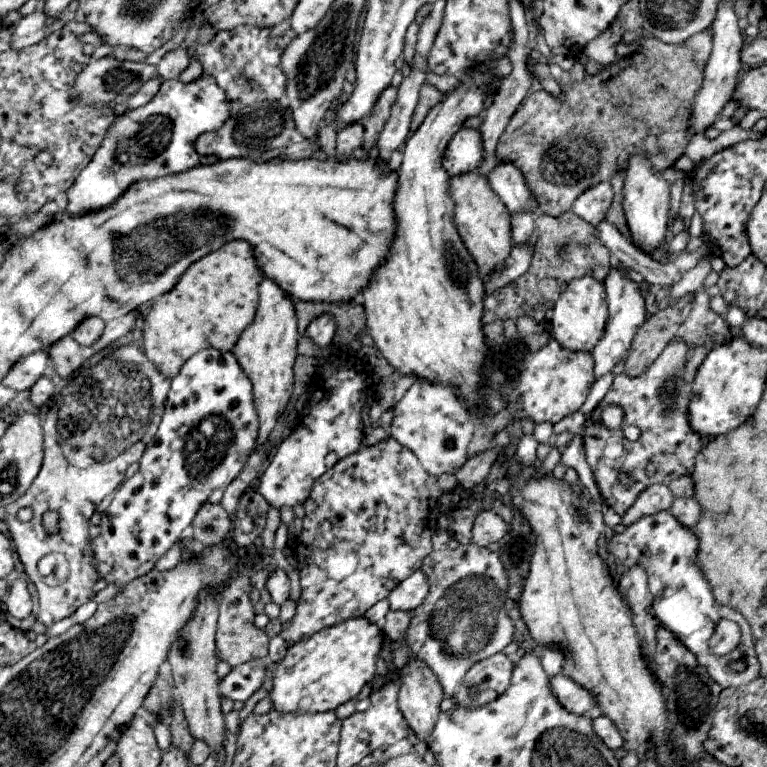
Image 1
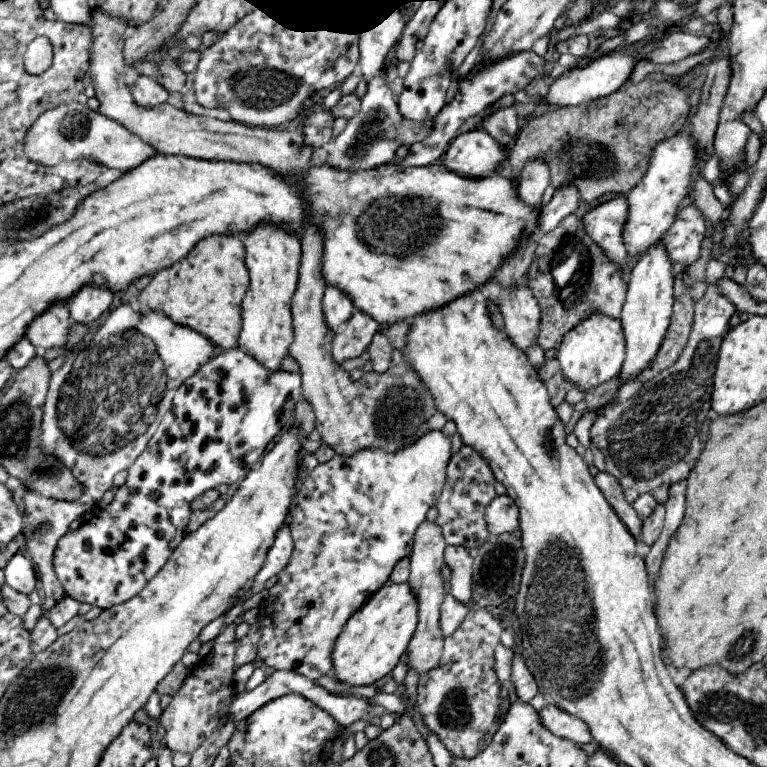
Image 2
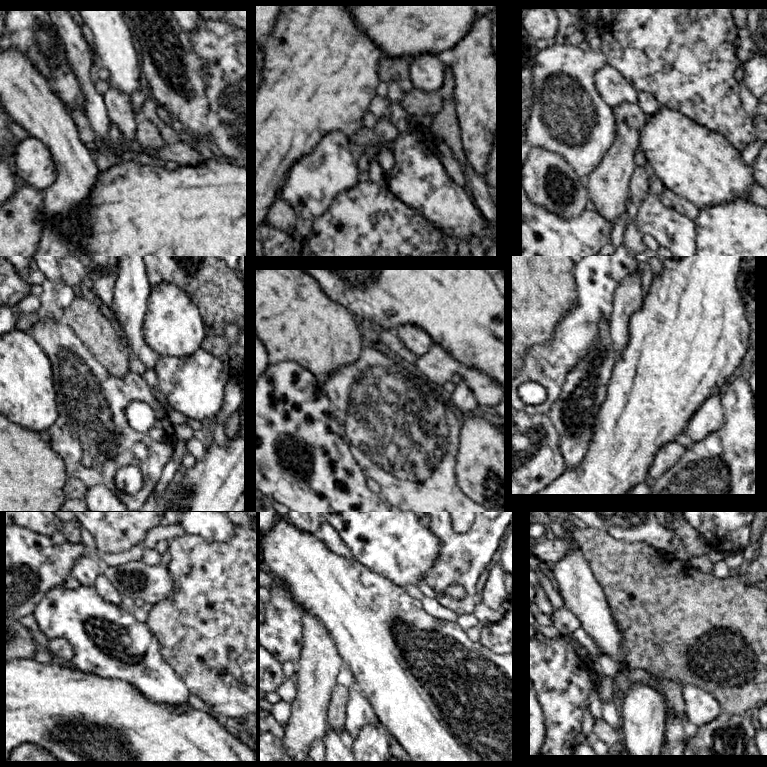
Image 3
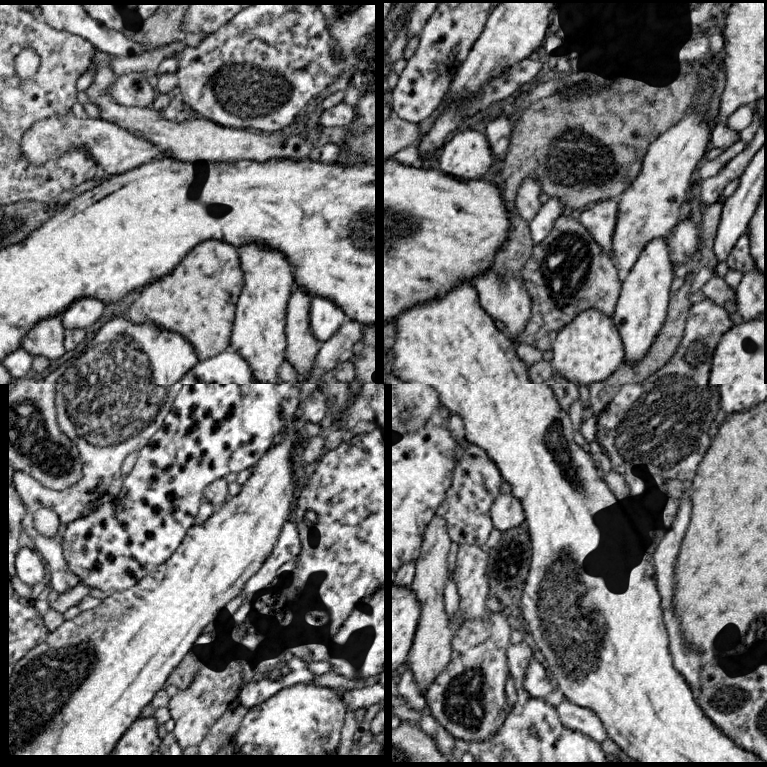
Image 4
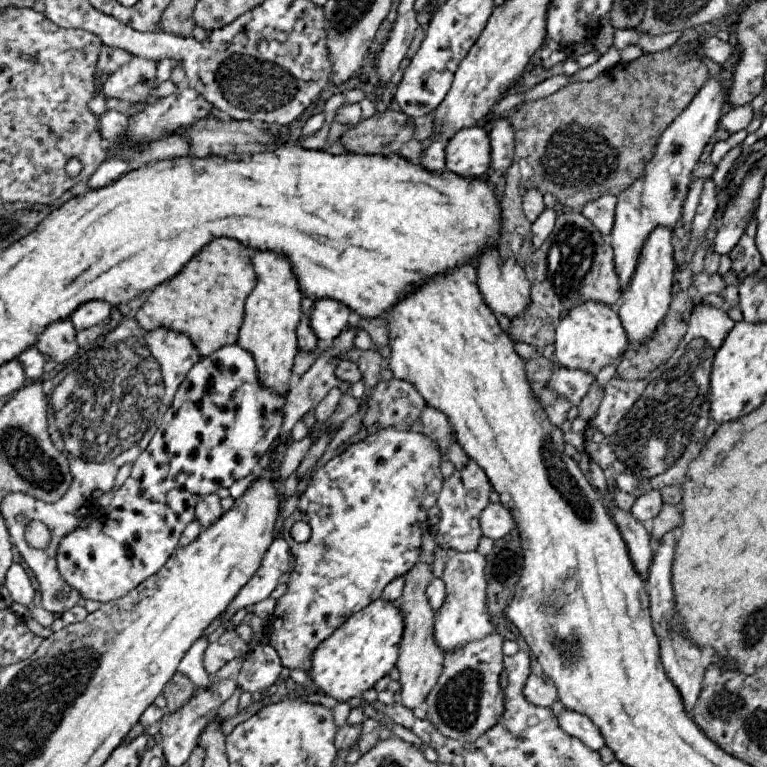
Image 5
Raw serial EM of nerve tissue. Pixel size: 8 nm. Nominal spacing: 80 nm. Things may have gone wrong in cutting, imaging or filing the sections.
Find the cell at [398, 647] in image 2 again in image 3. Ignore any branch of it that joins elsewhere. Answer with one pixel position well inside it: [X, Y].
[696, 163]

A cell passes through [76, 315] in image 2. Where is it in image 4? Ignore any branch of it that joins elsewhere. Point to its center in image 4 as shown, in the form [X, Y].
[84, 312]

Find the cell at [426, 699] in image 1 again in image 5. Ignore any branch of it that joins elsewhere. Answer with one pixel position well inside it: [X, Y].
[420, 663]

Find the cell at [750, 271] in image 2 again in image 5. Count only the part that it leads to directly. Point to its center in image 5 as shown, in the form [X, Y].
[756, 303]

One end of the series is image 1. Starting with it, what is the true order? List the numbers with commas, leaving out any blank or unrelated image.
1, 3, 5, 4, 2

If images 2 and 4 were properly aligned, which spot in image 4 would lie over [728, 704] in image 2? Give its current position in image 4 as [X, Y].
[736, 698]

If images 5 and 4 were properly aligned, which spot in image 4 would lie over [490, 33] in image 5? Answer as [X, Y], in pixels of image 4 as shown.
[486, 36]

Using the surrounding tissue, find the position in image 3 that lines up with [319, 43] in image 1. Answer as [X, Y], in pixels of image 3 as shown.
[181, 53]

